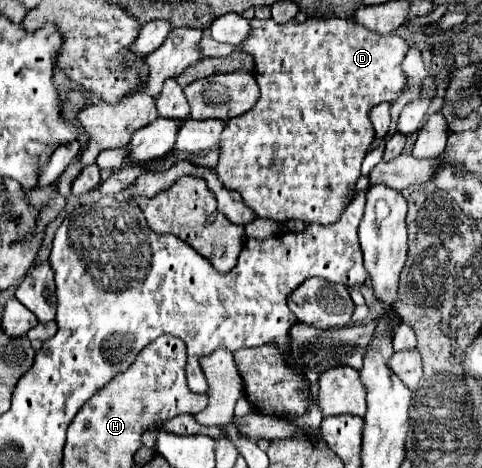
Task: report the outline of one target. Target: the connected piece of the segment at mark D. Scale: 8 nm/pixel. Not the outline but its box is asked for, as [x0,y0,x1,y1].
[216,18,409,224]

